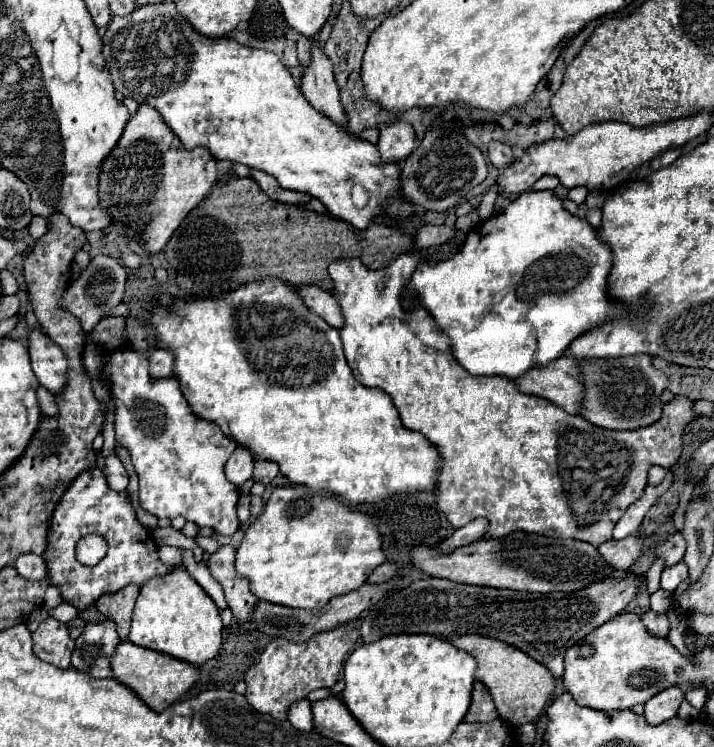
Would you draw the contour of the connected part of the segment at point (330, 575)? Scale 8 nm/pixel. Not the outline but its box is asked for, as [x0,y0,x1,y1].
[237,485,385,609]

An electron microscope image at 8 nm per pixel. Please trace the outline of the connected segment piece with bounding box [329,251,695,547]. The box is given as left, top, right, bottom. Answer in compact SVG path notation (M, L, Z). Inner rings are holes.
M411 251L411 253L401 253L397 255L393 261L391 261L391 279L387 279L387 267L383 269L369 269L367 265L363 265L359 259L337 259L329 265L329 275L333 279L333 293L337 293L337 299L339 299L339 307L341 307L341 313L343 313L343 327L339 329L339 335L341 335L341 341L345 345L345 355L347 355L347 363L349 367L353 369L353 375L355 379L365 385L365 387L377 387L377 389L383 389L391 399L393 399L393 405L397 407L399 411L399 417L401 417L401 423L411 429L411 431L419 431L423 433L439 451L441 451L441 475L439 475L439 491L435 491L435 497L437 497L437 503L441 507L441 511L447 515L449 523L453 527L463 527L467 525L469 521L477 519L477 517L485 517L489 519L489 531L485 537L503 537L503 535L509 535L517 529L521 531L529 531L529 533L543 533L547 537L573 537L573 539L581 539L581 541L587 541L591 545L601 545L603 541L609 541L611 539L611 533L613 533L613 527L615 523L621 519L621 515L625 513L625 509L639 499L639 495L643 493L645 485L647 485L647 471L651 465L661 465L661 467L671 467L679 455L681 455L681 437L685 433L685 425L695 417L693 413L693 401L683 397L683 395L675 395L669 403L663 405L663 415L659 421L655 421L653 425L649 427L641 427L641 429L633 429L633 431L611 431L611 429L601 429L597 425L591 425L585 417L579 417L579 415L567 415L559 405L543 399L543 397L533 397L533 395L525 395L519 391L517 383L509 377L501 377L501 375L471 375L467 369L463 369L459 365L459 361L455 359L453 355L453 349L451 349L451 341L447 337L447 333L435 323L435 319L423 309L423 305L419 301L415 301L409 309L403 305L403 293L411 281L411 275L415 273L417 269L417 263L421 259L421 253L419 251ZM563 439L565 439L565 471L563 471Z

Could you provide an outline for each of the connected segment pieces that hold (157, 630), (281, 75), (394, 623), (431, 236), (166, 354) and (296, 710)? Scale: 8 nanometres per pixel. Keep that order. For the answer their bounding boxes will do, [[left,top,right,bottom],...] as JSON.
[[127,563,223,665],[101,1,415,229],[361,573,645,679],[415,225,455,251],[151,347,175,377],[289,699,313,731]]

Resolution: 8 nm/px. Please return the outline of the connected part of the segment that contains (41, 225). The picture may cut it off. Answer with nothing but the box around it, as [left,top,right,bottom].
[29,217,47,239]

